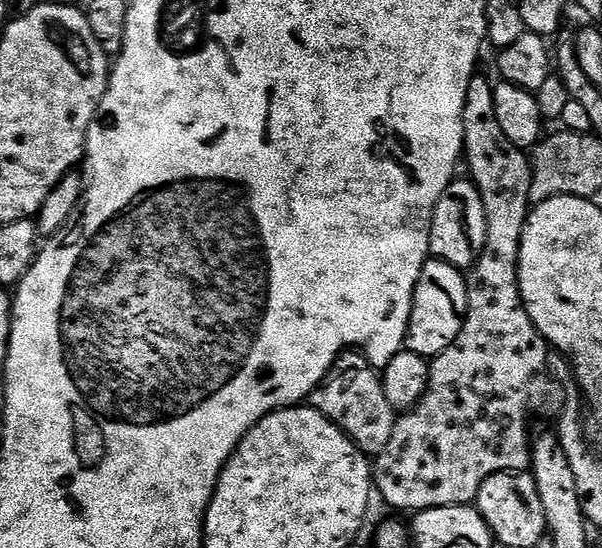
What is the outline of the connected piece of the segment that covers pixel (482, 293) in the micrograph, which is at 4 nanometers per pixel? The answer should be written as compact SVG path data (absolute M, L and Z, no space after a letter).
M475 76L469 82L467 100L463 104L463 158L466 163L469 161L468 177L483 200L487 224L485 247L465 280L467 312L463 328L451 345L429 362L429 383L425 385L423 396L394 421L391 440L387 440L383 452L376 454L371 462L376 493L381 493L382 500L397 510L416 512L444 506L468 506L476 503L483 480L496 474L524 471L531 449L529 417L544 408L549 389L555 386L554 375L549 372L551 347L535 328L517 283L521 233L531 209L529 192L533 167L530 155L515 148L499 125L493 88L492 81Z

